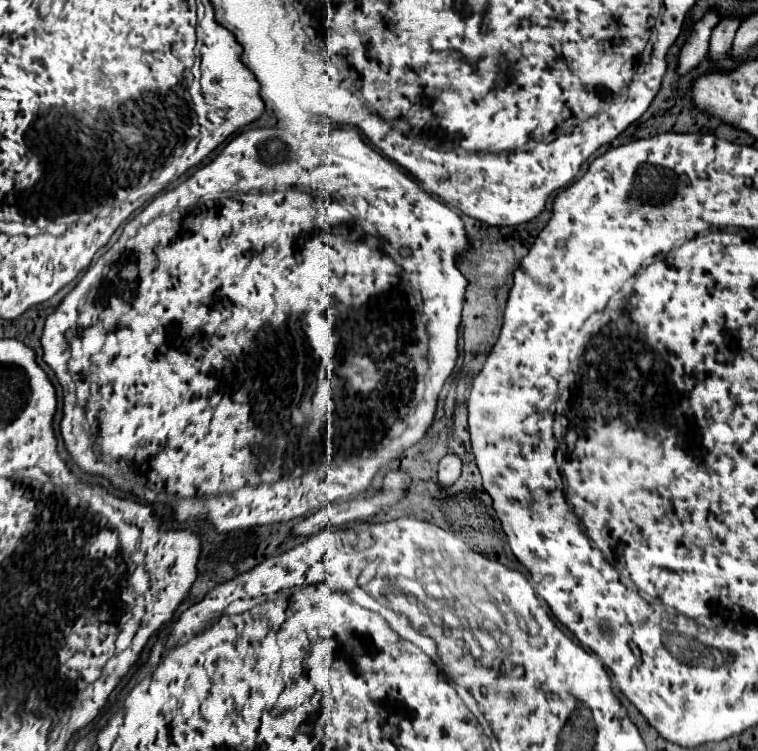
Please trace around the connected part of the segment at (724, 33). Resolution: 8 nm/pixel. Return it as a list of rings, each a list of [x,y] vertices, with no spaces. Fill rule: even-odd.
[[[725,17],[719,21],[719,25],[713,29],[713,35],[711,35],[711,49],[709,49],[711,59],[719,59],[721,55],[725,55],[731,49],[733,37],[735,37],[739,25],[741,25],[739,17]]]

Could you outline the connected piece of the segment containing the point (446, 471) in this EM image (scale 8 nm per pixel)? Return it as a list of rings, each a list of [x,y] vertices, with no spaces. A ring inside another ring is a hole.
[[[445,455],[439,461],[439,469],[437,469],[437,477],[439,477],[439,487],[447,489],[451,487],[461,475],[461,461],[457,455]]]

